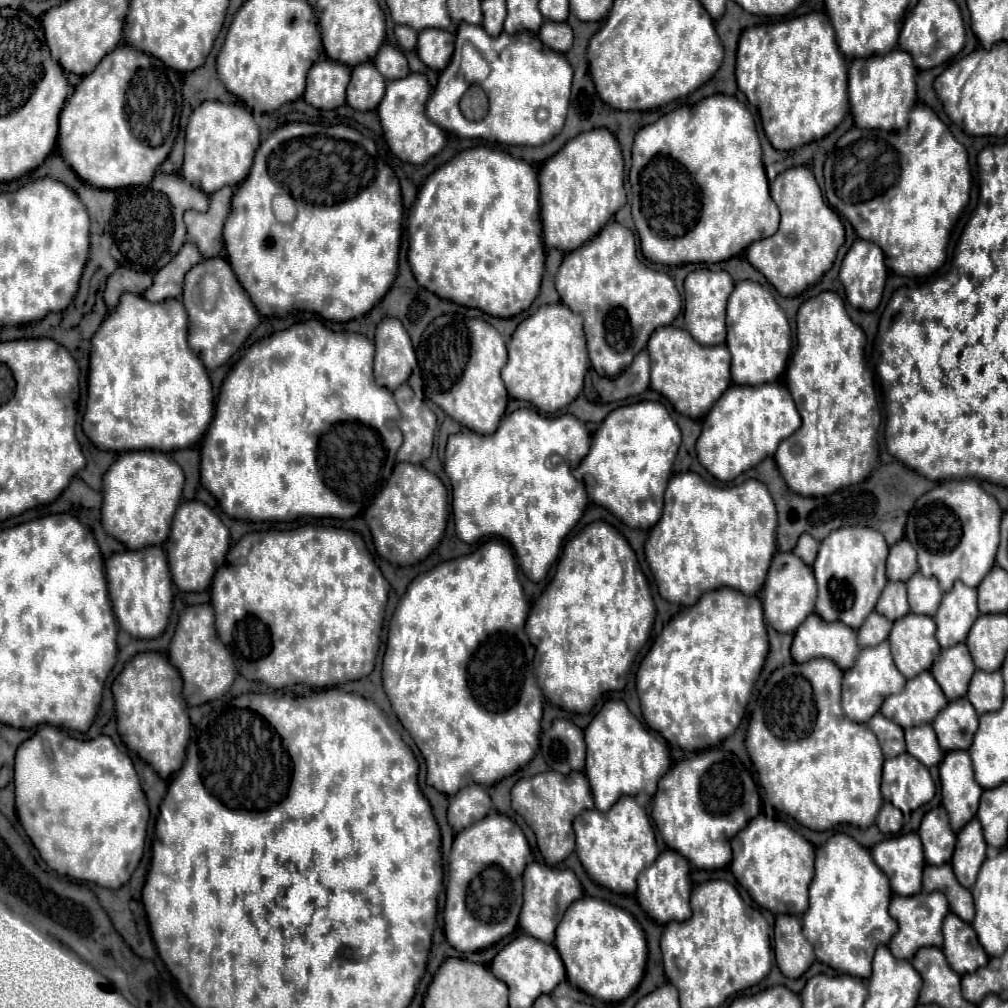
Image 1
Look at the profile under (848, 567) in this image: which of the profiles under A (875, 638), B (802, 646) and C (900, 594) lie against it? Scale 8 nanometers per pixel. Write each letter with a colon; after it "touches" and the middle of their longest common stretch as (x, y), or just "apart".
A: touches (864, 621)
B: touches (834, 621)
C: touches (880, 595)

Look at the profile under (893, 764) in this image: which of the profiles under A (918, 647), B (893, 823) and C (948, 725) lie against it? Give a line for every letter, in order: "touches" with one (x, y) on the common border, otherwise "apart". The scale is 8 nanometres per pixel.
A: apart
B: touches (894, 805)
C: apart

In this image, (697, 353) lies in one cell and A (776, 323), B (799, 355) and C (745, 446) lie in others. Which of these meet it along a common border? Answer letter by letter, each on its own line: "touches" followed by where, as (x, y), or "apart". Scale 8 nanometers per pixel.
A: touches (730, 362)
B: apart
C: touches (716, 400)

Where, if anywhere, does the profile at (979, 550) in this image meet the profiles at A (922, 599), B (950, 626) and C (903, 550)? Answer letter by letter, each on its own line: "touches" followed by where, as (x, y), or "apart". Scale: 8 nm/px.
A: touches (933, 577)
B: touches (963, 583)
C: touches (914, 550)

